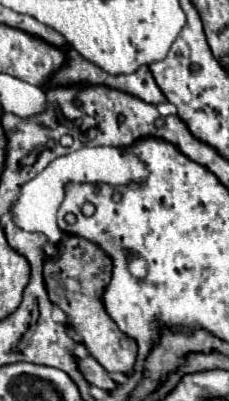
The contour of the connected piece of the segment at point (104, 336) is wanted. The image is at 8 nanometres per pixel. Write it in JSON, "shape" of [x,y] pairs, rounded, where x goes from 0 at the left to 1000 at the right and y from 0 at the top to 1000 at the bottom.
{"shape":[[[293,586],[293,596],[275,596],[249,611],[249,626],[258,626],[258,646],[214,646],[188,676],[223,751],[293,781],[293,791],[319,800],[310,820],[345,830],[389,880],[467,925],[572,935],[598,895],[598,855],[590,845],[528,830],[511,805],[467,786],[441,751],[441,736],[467,706],[485,701],[485,676],[493,676],[493,656],[476,636],[459,636],[459,626],[432,611],[336,586]]]}

